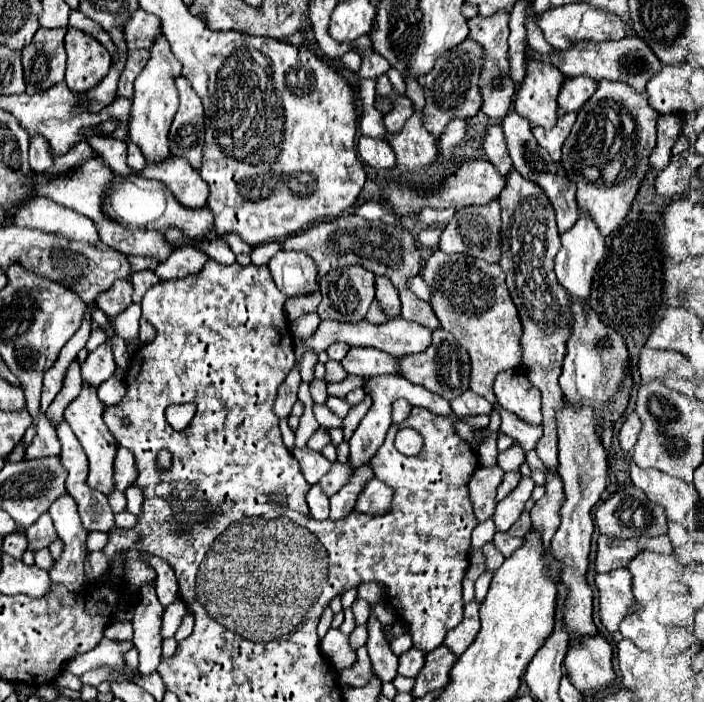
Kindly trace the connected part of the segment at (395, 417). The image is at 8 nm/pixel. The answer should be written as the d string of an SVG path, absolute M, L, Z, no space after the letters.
M396 399L396 403L392 403L392 421L394 423L402 423L406 419L406 415L410 413L412 405L406 399Z

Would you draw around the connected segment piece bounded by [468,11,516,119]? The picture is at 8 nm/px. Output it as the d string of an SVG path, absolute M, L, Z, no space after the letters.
M498 11L496 15L490 15L490 17L472 17L468 19L468 27L470 27L470 37L476 39L486 55L484 55L484 67L482 67L482 77L480 77L480 91L482 91L482 111L490 117L490 119L500 119L508 113L510 105L512 105L512 95L516 91L514 87L514 81L510 79L508 75L508 35L510 35L510 29L508 29L508 21L510 21L510 15L504 13L504 11Z

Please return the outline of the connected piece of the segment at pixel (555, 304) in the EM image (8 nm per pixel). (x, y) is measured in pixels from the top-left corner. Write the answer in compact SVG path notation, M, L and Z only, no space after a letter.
M514 169L508 173L504 193L500 193L502 207L502 259L500 267L506 271L506 285L510 297L518 309L522 323L522 361L520 369L526 379L542 393L542 429L544 435L536 443L536 453L548 471L558 469L558 447L556 447L556 413L564 407L564 395L558 385L562 371L566 341L572 335L574 313L570 309L572 295L558 283L554 273L554 257L560 251L560 233L556 227L556 215L550 207L544 191L524 179Z

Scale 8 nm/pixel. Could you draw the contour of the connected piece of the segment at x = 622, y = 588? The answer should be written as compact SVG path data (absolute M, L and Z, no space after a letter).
M620 567L620 569L614 569L610 573L600 573L596 575L596 587L598 587L598 601L600 601L600 619L604 623L604 627L614 633L618 631L618 625L620 621L626 617L626 611L628 611L628 603L632 603L632 579L630 579L630 571Z

